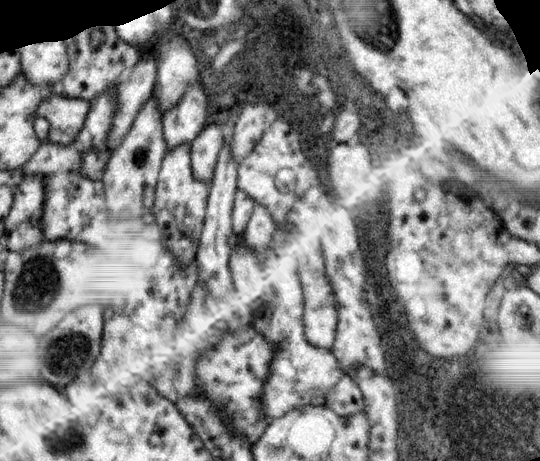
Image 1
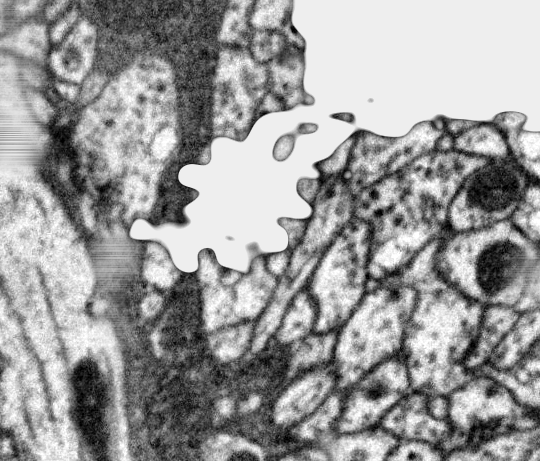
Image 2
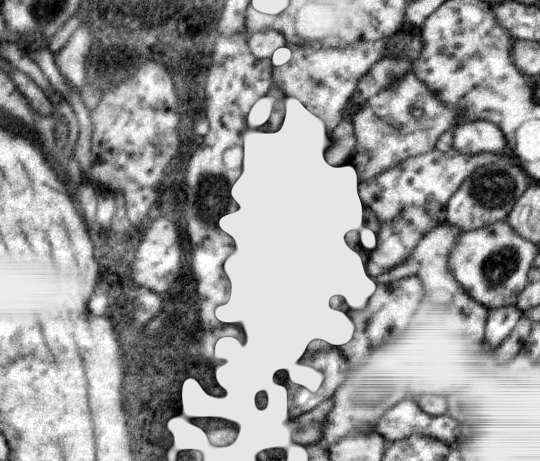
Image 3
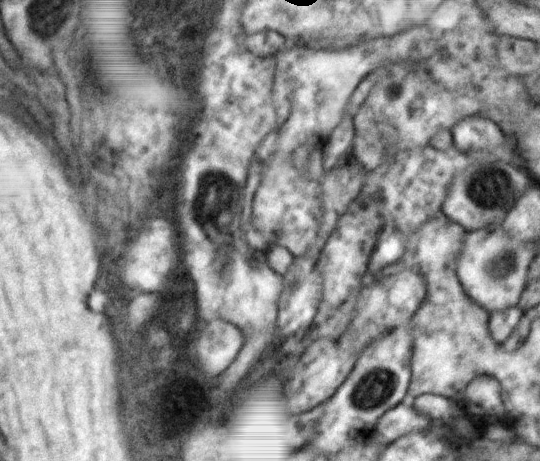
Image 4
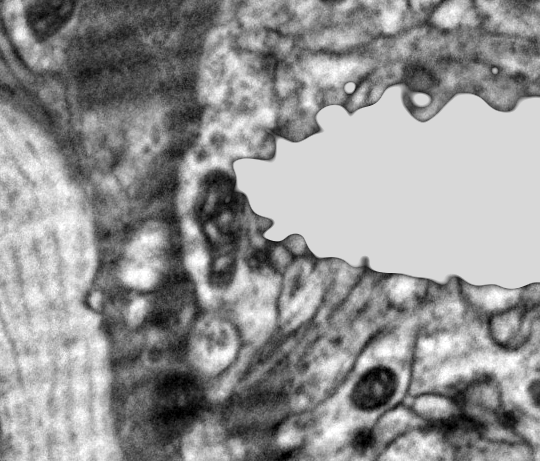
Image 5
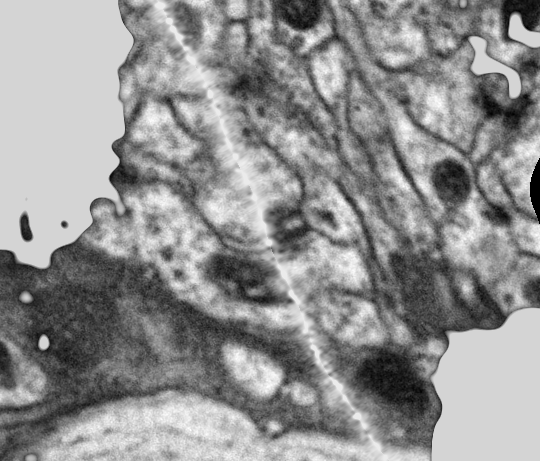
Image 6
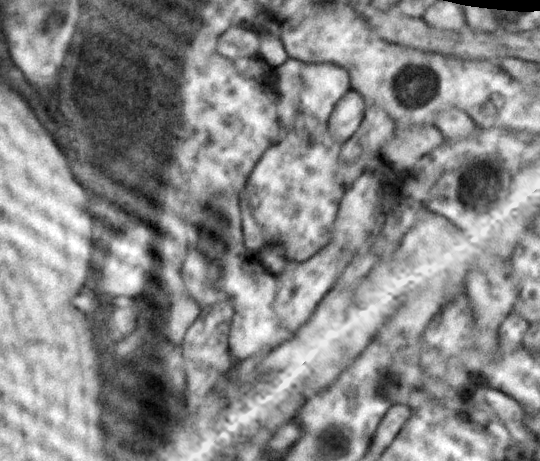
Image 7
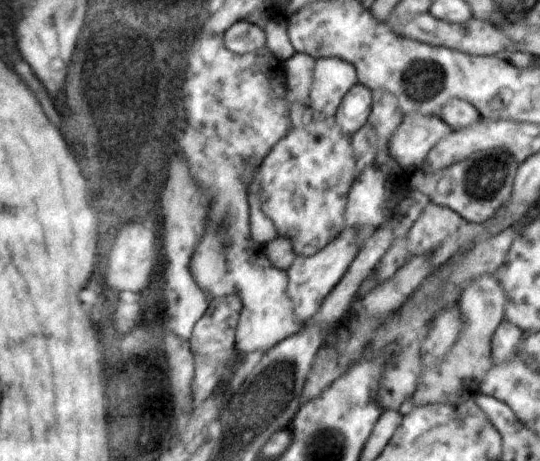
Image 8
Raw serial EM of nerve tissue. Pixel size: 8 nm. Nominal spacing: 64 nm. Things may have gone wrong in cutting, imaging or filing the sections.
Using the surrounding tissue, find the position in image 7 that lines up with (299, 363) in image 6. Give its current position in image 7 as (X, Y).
(154, 304)

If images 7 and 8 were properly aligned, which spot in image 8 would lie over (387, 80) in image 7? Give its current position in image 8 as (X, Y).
(394, 74)

